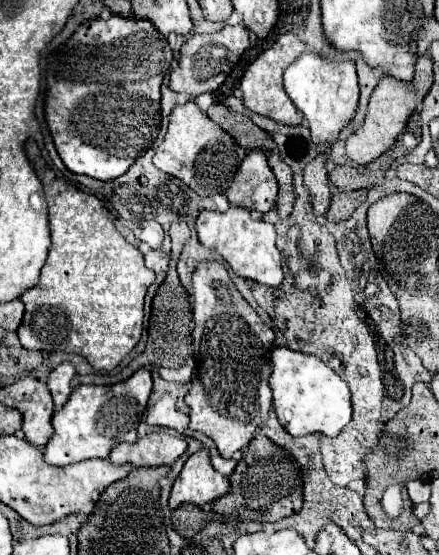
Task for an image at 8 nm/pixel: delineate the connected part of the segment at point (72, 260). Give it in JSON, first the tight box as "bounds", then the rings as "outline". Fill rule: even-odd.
{"bounds":[18,140,154,370],"outline":[[[34,140],[26,142],[26,154],[44,186],[52,248],[40,282],[20,296],[26,306],[18,328],[20,344],[26,350],[76,352],[96,370],[114,370],[140,340],[144,296],[154,282],[154,272],[144,266],[142,252],[116,230],[114,216],[102,200],[66,184],[52,170],[44,170]],[[42,308],[58,308],[54,312],[66,312],[66,316],[38,314]]]}

